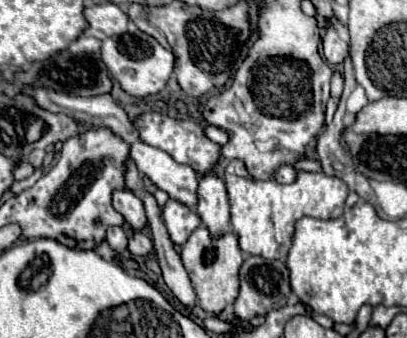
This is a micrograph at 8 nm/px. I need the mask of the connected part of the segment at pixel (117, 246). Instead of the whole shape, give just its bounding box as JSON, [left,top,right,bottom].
[107,227,127,253]

